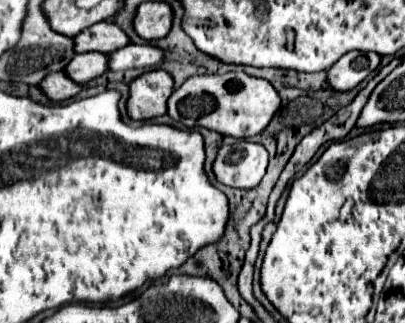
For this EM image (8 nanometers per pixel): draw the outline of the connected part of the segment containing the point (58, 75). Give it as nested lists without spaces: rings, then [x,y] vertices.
[[[54,72],[54,74],[48,74],[42,82],[40,82],[40,88],[56,102],[60,100],[66,100],[66,98],[72,98],[76,96],[82,86],[78,82],[72,82],[72,78],[66,78],[66,72]]]

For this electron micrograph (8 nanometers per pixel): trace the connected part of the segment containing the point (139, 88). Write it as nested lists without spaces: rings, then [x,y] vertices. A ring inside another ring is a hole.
[[[166,70],[144,72],[130,84],[128,114],[134,120],[148,120],[166,112],[166,102],[174,92],[174,78]]]

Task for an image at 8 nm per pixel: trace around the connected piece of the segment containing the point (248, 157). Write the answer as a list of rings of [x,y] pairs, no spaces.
[[[236,140],[220,148],[214,160],[214,174],[226,186],[254,188],[265,175],[268,162],[268,150],[262,144]]]

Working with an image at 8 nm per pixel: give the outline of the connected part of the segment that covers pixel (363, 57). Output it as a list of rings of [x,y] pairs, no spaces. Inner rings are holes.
[[[350,50],[328,70],[330,86],[334,90],[356,88],[368,74],[372,74],[380,66],[380,60],[382,60],[382,56],[376,52]]]

